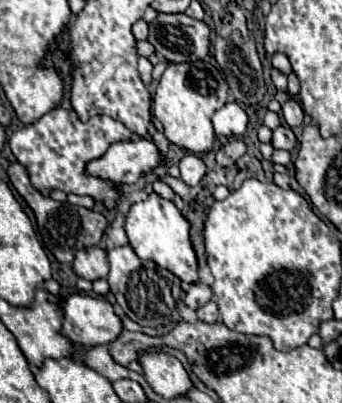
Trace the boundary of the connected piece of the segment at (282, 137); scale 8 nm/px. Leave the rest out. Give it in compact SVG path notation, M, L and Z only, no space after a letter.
M279 126L277 130L273 130L273 140L271 144L275 148L281 148L281 150L293 150L297 140L295 140L295 134L289 126Z

